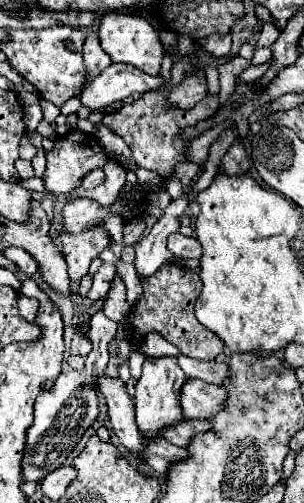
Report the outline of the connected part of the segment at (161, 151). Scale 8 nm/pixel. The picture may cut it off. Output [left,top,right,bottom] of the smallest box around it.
[102,87,220,179]

